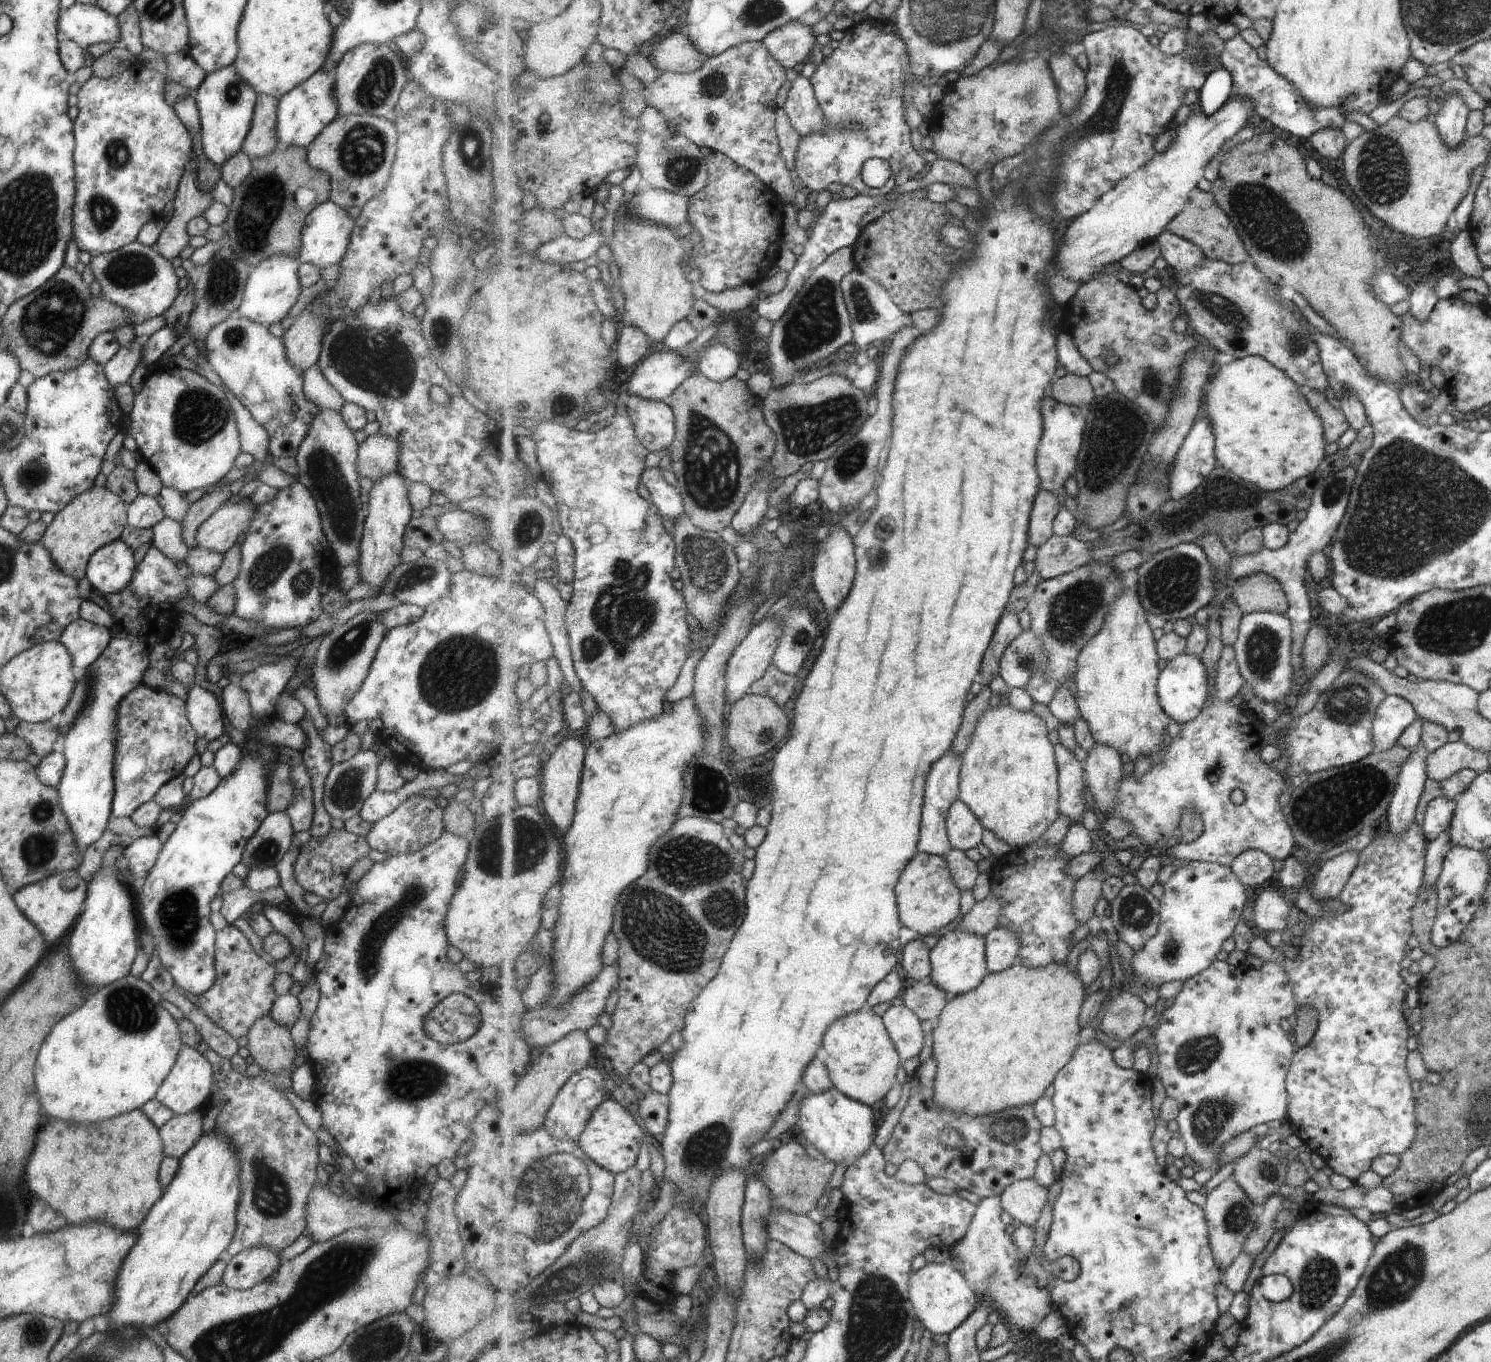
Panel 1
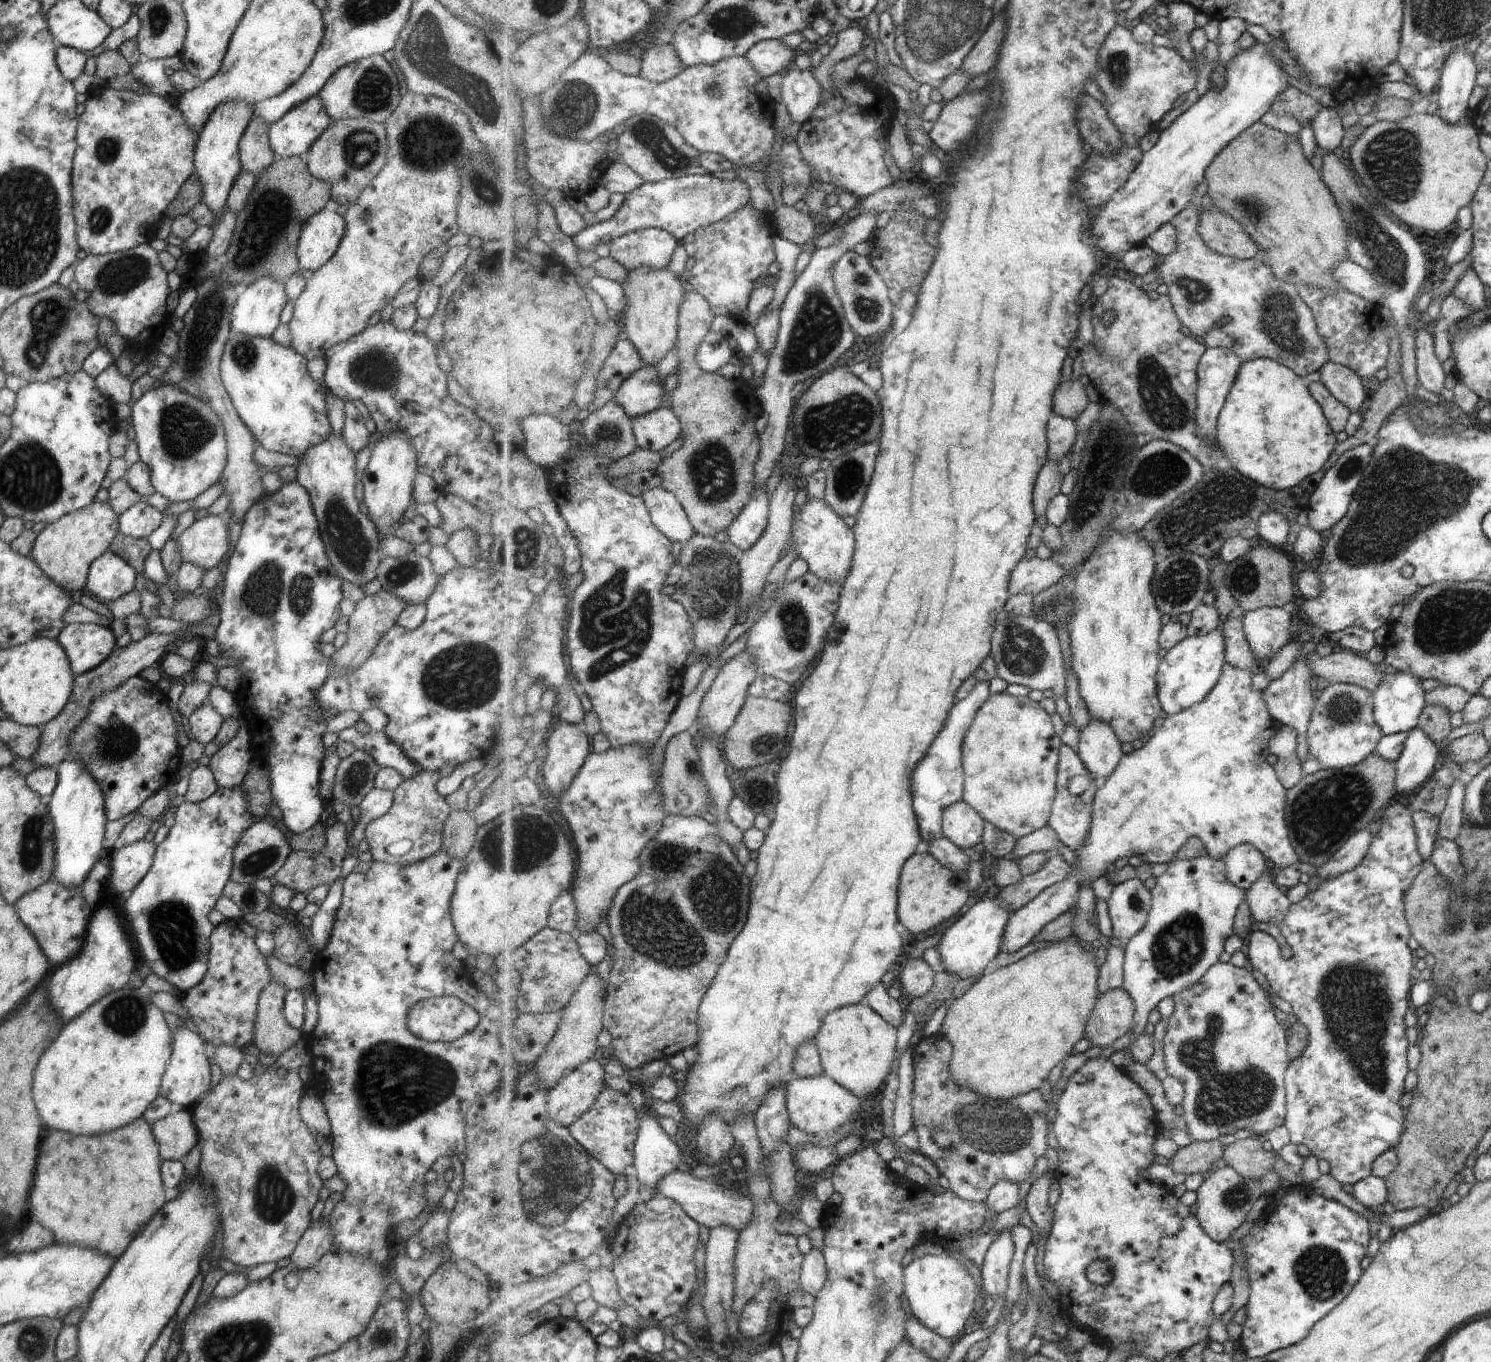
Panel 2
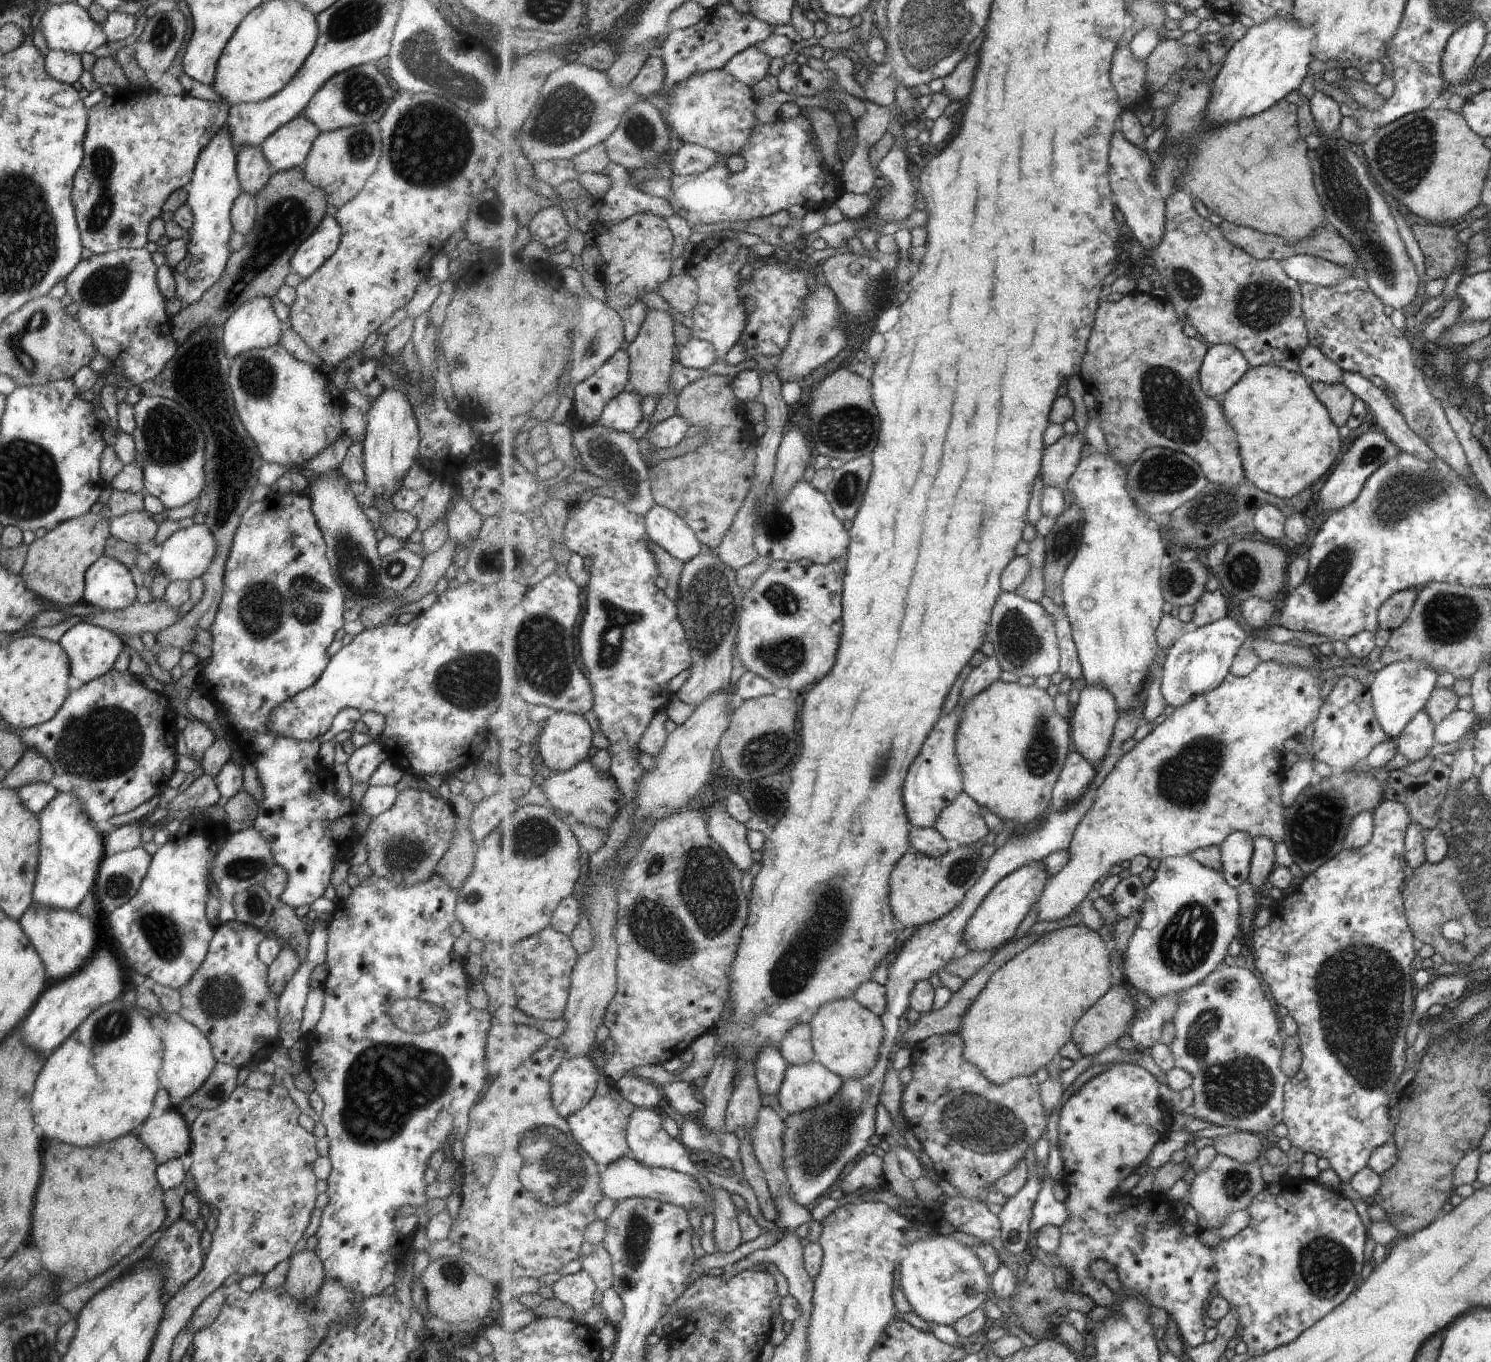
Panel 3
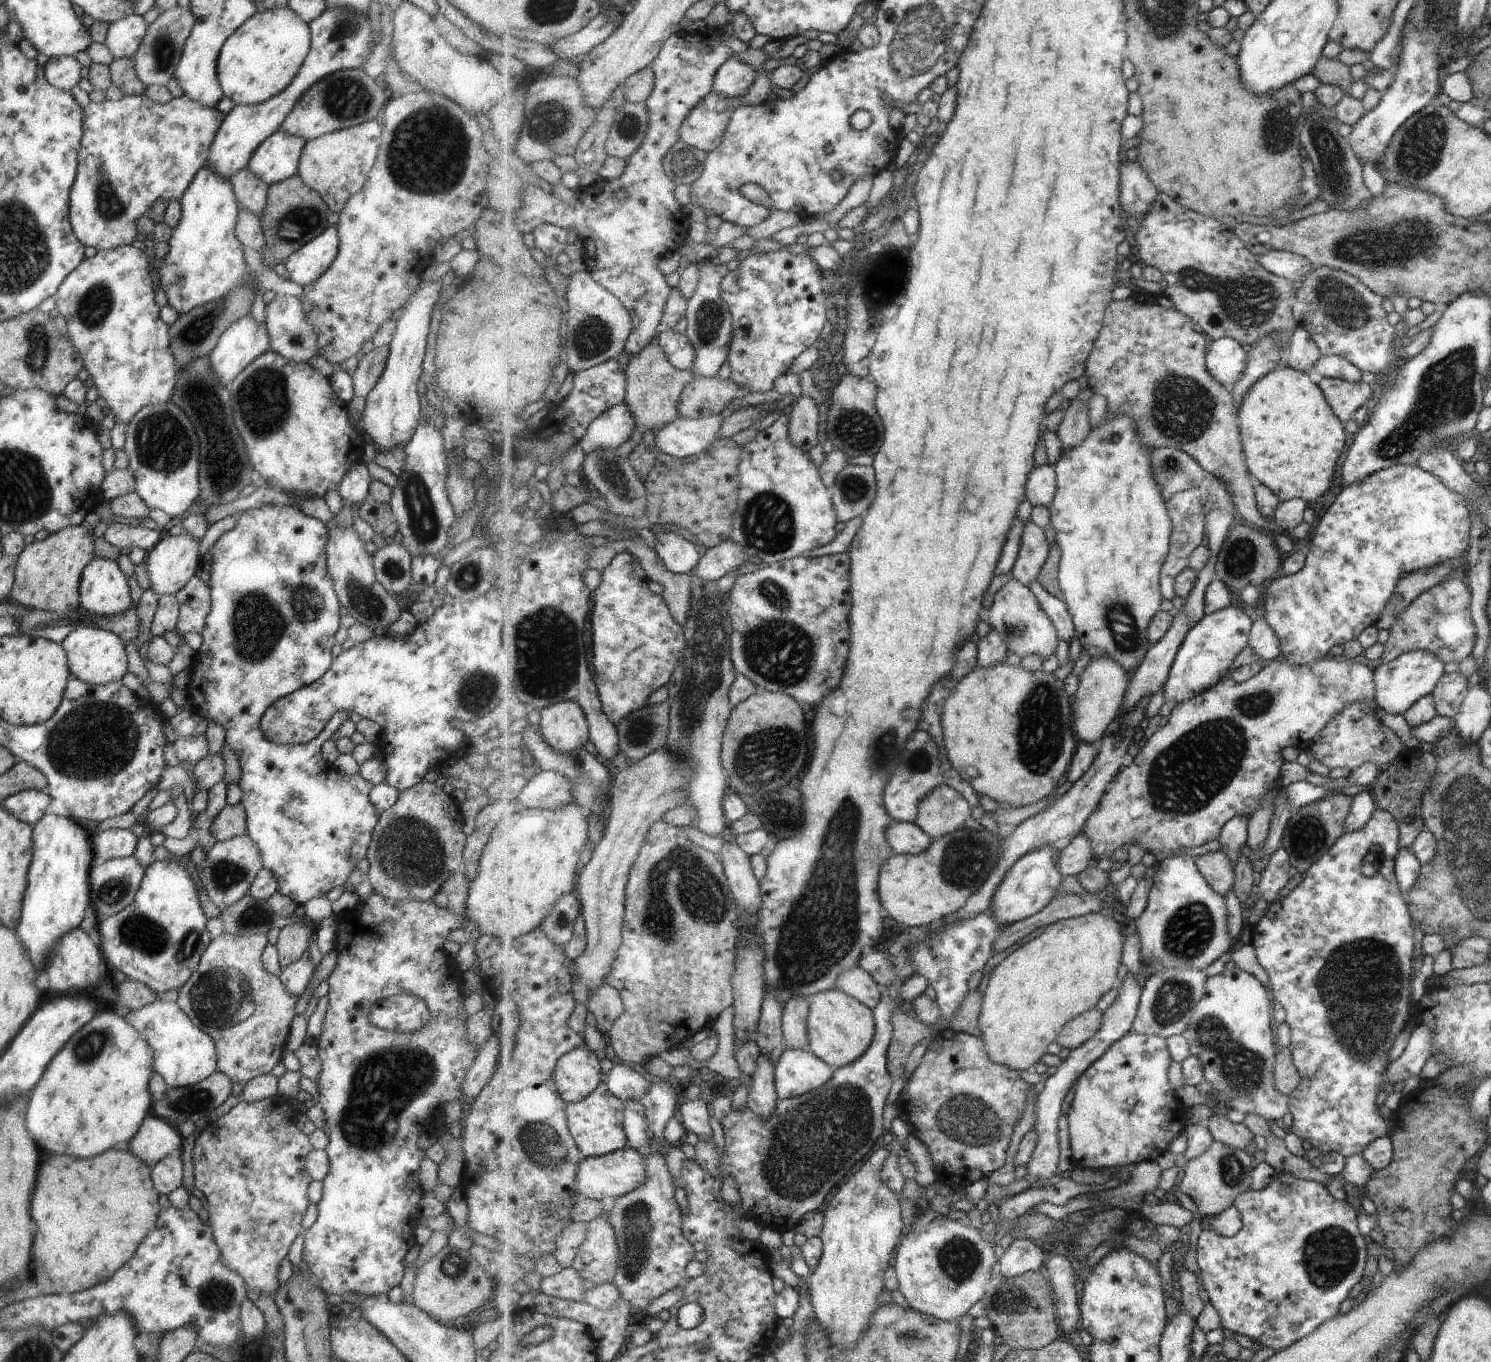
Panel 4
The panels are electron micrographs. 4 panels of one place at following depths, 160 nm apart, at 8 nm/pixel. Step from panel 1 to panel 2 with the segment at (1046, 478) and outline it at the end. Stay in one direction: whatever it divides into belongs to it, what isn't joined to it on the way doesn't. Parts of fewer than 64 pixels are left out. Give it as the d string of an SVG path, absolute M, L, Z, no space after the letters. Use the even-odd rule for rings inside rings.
M1054 414L1048 430L1048 460L1059 461L1075 446L1079 426L1073 419Z

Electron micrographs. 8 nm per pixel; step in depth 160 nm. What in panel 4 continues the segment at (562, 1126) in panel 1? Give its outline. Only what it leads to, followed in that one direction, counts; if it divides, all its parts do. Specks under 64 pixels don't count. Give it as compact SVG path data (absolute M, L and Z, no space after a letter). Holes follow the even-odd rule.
M581 1047L560 1058L556 1066L556 1085L567 1103L578 1103L587 1098L601 1084L605 1070L602 1055Z

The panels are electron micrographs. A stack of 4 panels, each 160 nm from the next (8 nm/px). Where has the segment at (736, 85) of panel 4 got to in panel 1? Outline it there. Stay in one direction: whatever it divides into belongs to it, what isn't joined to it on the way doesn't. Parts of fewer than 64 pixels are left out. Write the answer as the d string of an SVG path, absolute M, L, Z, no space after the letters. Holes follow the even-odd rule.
M795 21L771 32L762 42L781 66L798 70L811 59L817 42L815 37L811 26Z

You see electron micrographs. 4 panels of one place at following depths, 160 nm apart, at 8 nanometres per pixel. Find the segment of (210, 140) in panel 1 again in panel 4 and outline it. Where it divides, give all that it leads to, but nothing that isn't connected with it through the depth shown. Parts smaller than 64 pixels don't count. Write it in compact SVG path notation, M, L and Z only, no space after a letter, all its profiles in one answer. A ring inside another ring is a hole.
M204 163L200 169L197 169L189 186L177 200L181 209L181 218L171 229L169 240L167 240L169 250L158 265L158 284L165 293L166 304L180 315L193 307L220 299L225 294L232 293L237 285L251 280L249 280L249 271L243 259L244 246L237 240L234 233L239 204L234 197L228 178L214 173L214 170Z

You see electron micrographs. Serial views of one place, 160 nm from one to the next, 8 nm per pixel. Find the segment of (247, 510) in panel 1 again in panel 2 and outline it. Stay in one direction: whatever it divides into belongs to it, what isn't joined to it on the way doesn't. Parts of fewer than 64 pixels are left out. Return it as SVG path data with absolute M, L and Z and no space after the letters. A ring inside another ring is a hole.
M206 515L193 523L183 532L175 532L181 563L193 563L205 570L219 564L228 552L227 519L223 515Z

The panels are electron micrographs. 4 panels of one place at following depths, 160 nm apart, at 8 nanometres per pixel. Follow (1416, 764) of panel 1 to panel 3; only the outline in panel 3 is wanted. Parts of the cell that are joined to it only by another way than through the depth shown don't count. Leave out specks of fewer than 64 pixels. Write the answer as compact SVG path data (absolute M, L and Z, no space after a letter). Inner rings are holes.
M1425 711L1415 714L1393 741L1396 750L1409 763L1427 756L1429 748L1437 743L1433 736L1433 724Z

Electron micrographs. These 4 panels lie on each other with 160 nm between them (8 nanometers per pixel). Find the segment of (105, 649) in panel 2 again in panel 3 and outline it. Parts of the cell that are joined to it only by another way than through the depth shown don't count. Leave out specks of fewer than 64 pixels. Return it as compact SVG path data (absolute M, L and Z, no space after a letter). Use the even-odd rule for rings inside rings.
M78 621L58 643L69 661L70 675L86 683L112 668L123 644L114 632Z

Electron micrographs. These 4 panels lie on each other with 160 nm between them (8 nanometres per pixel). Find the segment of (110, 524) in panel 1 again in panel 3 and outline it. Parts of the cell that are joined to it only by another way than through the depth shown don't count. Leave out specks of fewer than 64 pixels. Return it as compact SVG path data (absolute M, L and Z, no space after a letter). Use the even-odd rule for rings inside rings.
M87 512L60 522L41 538L34 539L26 548L24 563L18 572L26 589L32 590L36 597L59 606L81 603L85 571L102 555L110 535L109 523L110 519L102 512Z

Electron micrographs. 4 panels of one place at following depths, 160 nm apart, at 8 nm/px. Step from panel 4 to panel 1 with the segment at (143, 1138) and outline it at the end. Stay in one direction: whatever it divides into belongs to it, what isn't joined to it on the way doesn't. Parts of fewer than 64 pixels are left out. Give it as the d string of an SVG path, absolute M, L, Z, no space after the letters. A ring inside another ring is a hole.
M195 1109L186 1114L173 1114L165 1124L157 1127L163 1146L162 1157L181 1159L200 1138L202 1116Z

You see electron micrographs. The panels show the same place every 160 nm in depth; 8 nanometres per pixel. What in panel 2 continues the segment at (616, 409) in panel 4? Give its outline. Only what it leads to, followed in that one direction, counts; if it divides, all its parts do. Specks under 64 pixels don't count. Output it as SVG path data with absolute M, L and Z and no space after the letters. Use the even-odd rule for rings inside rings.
M643 365L636 375L629 377L614 398L631 417L640 417L660 409L665 400L665 388L655 365Z

